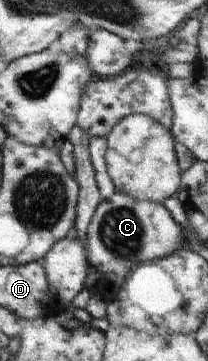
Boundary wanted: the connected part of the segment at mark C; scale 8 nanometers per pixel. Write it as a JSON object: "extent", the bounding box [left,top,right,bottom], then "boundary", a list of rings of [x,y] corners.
{"extent":[85,191,188,299],"boundary":[[[115,191],[110,199],[98,204],[87,227],[85,254],[89,267],[85,287],[92,296],[103,295],[108,299],[111,293],[120,291],[130,271],[139,263],[153,262],[188,247],[186,238],[186,232],[163,203],[138,201]]]}

